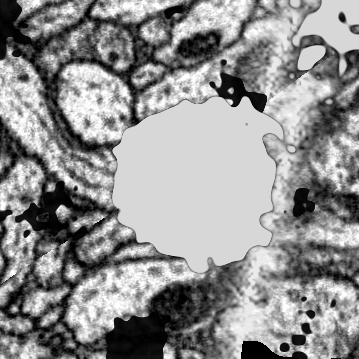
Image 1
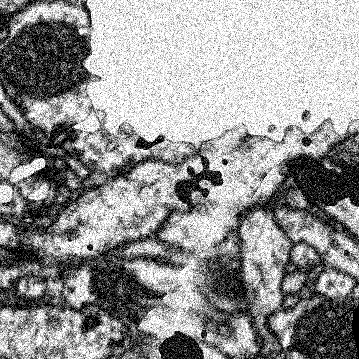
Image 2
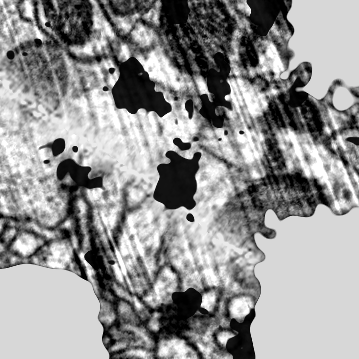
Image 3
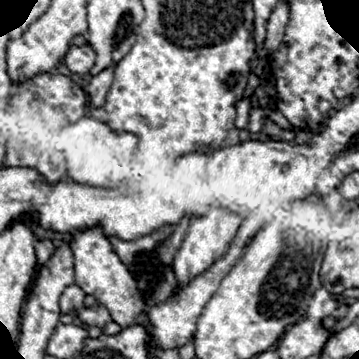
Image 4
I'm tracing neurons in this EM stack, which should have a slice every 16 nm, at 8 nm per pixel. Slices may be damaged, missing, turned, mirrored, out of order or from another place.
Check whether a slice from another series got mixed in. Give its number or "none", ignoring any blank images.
3

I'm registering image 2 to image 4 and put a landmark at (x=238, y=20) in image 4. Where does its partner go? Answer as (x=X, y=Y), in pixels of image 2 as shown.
(x=23, y=88)

